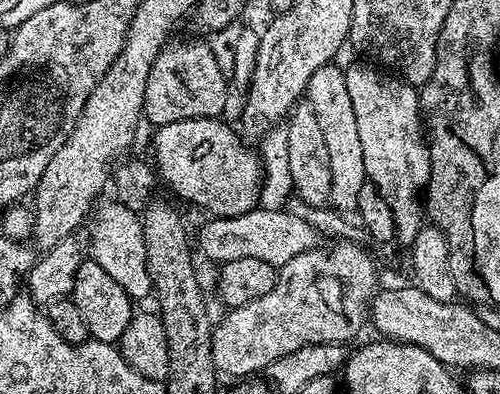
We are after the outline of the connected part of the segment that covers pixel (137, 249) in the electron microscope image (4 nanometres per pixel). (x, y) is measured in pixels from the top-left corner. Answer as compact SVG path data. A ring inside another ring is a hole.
M109 199L104 206L102 205L95 210L91 218L91 221L93 220L91 260L96 261L98 267L102 267L102 271L109 273L123 289L127 289L133 302L140 303L143 297L151 298L154 290L150 272L147 271L146 241L143 238L141 218L115 199Z

